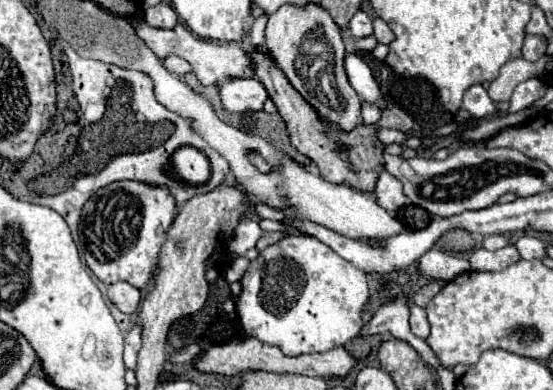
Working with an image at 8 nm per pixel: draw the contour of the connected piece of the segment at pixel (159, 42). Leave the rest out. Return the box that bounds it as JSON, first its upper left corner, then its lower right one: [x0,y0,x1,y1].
[136,25,254,85]

